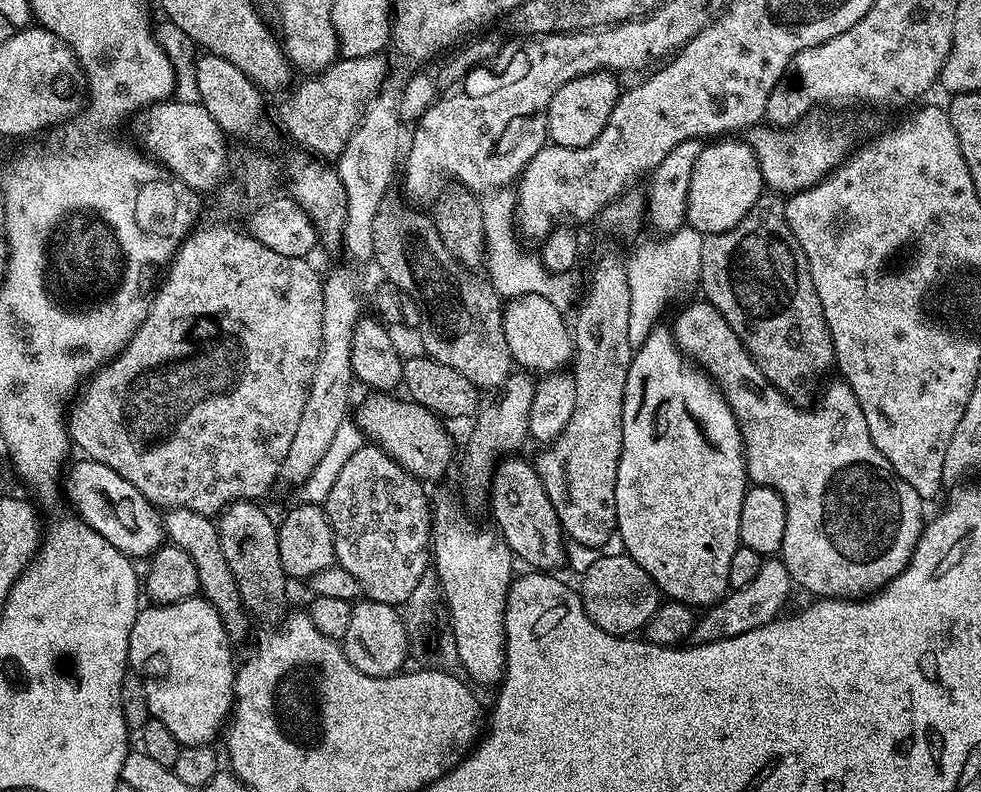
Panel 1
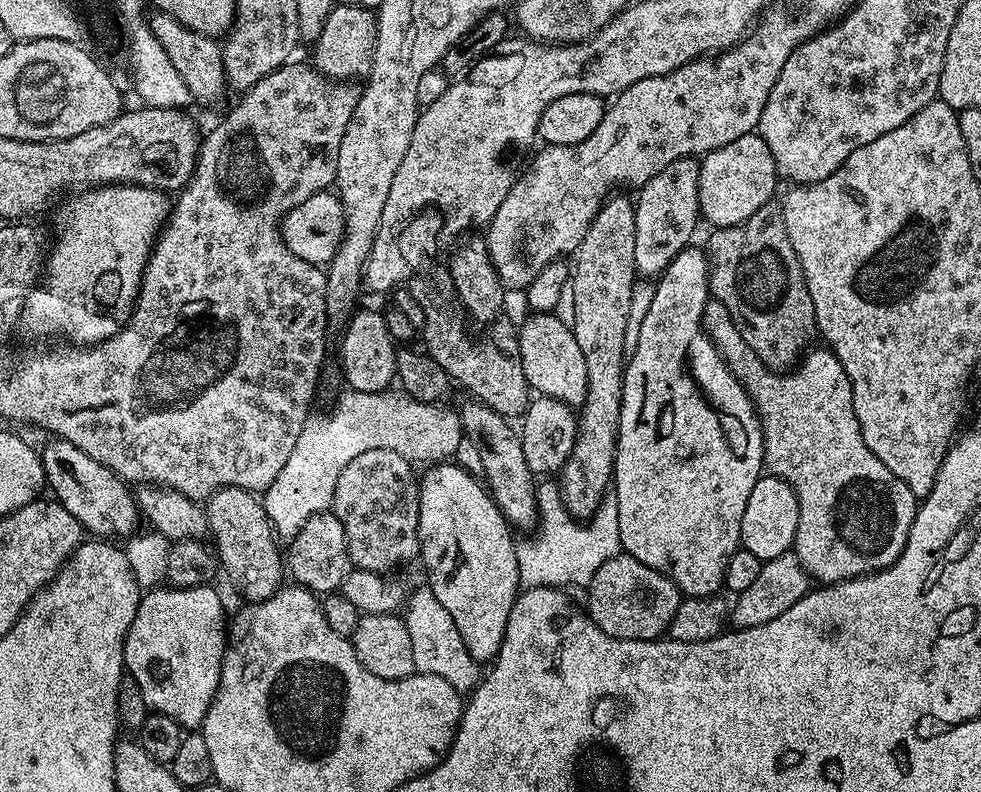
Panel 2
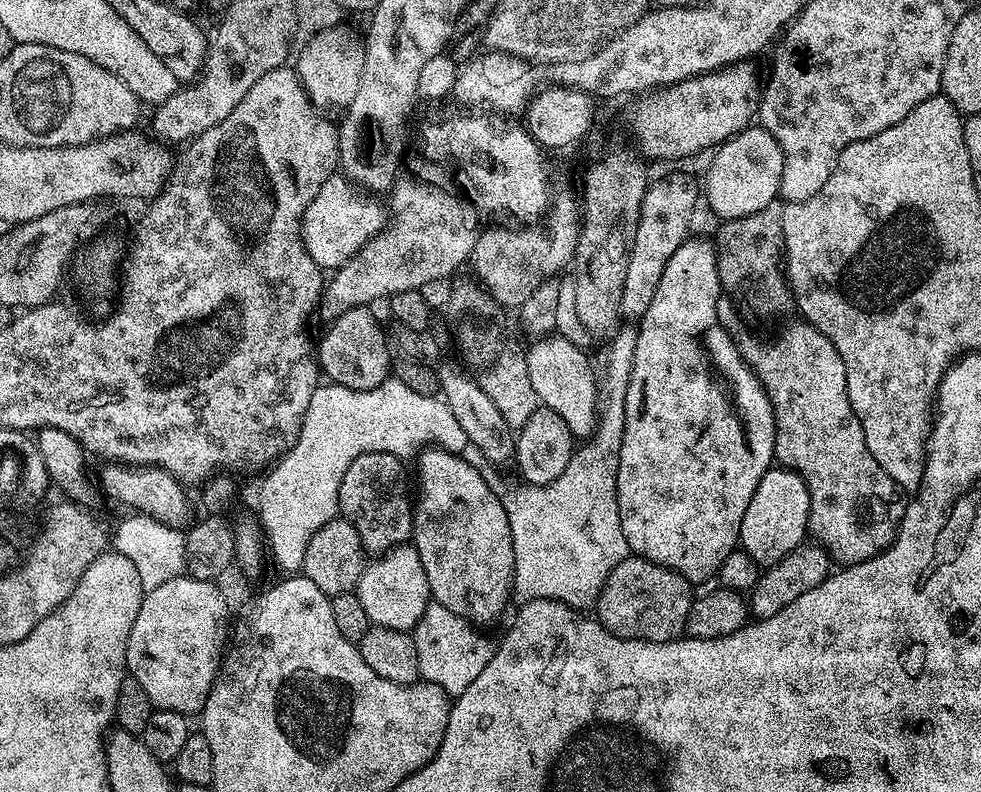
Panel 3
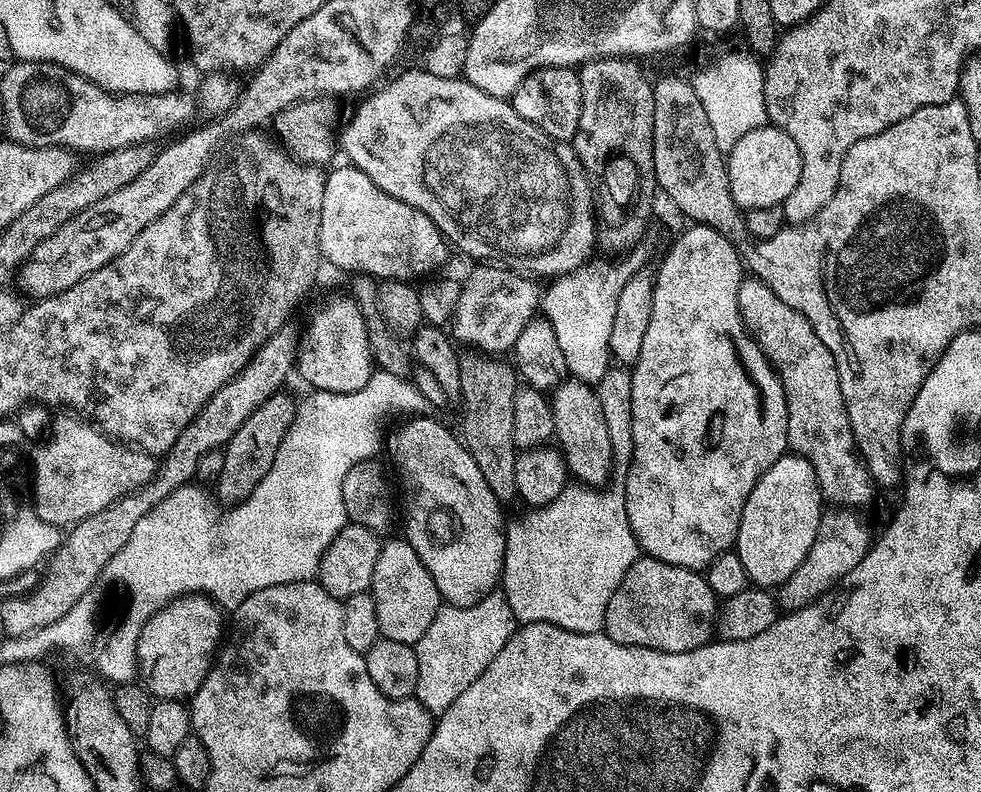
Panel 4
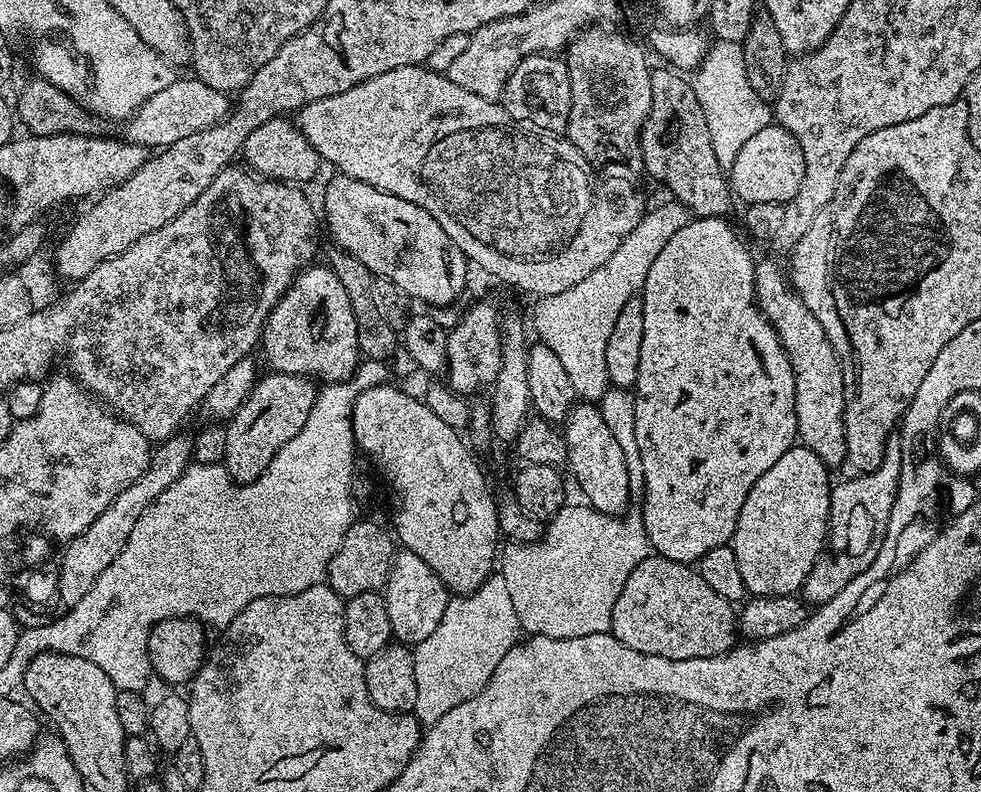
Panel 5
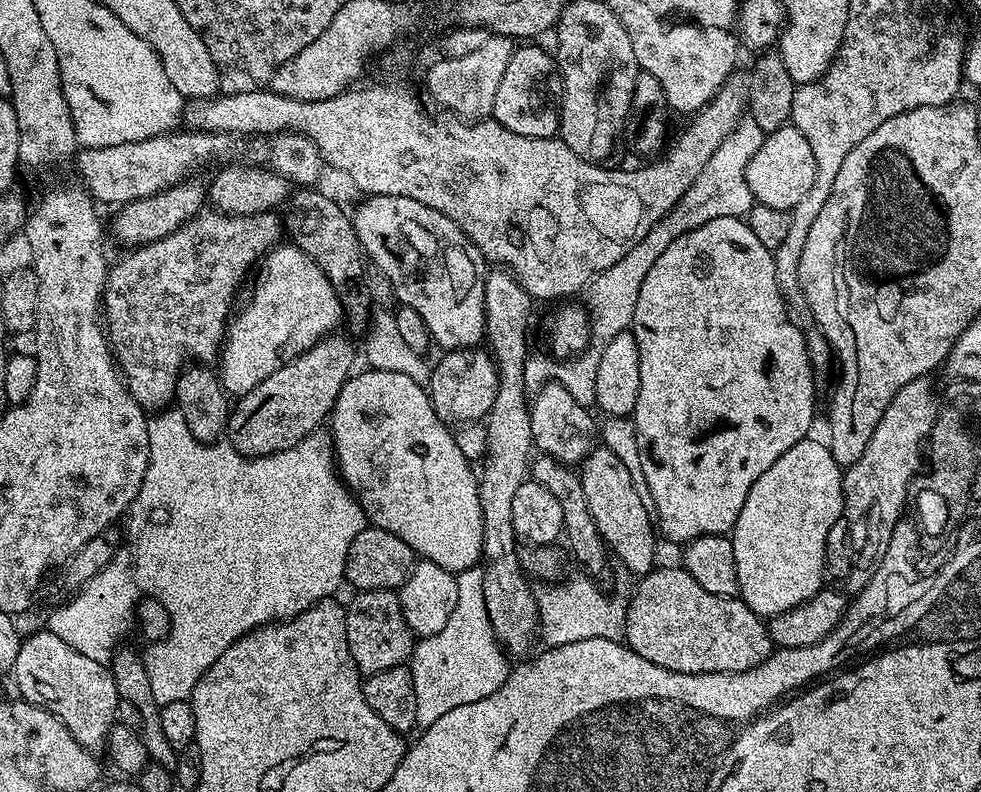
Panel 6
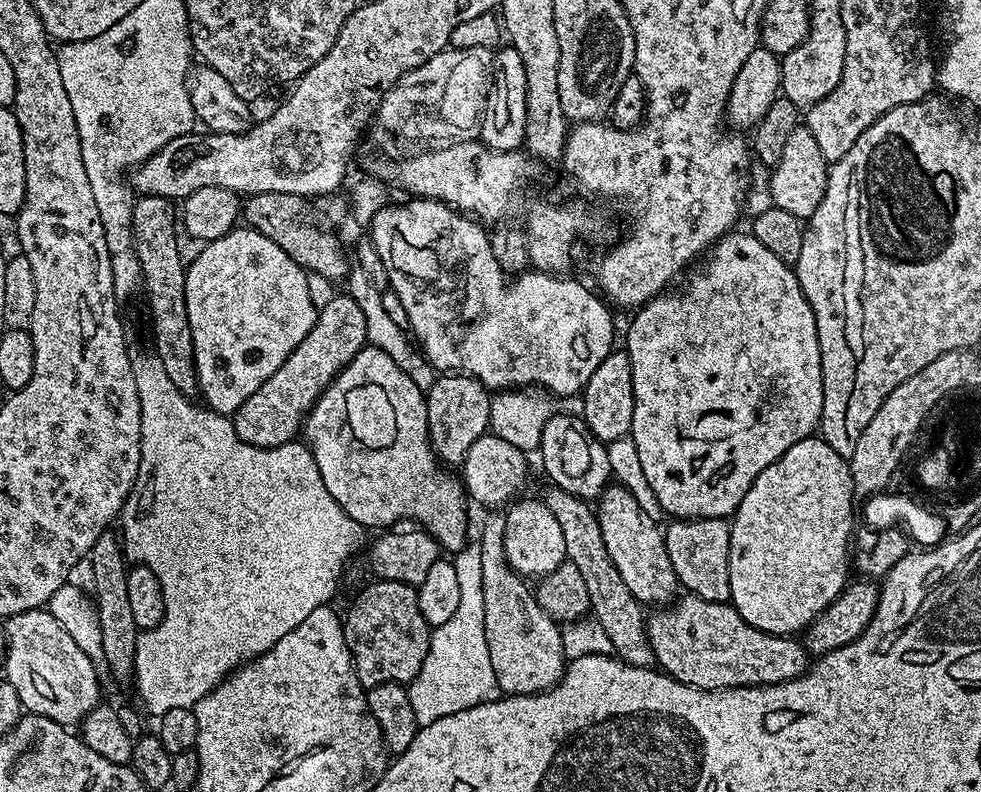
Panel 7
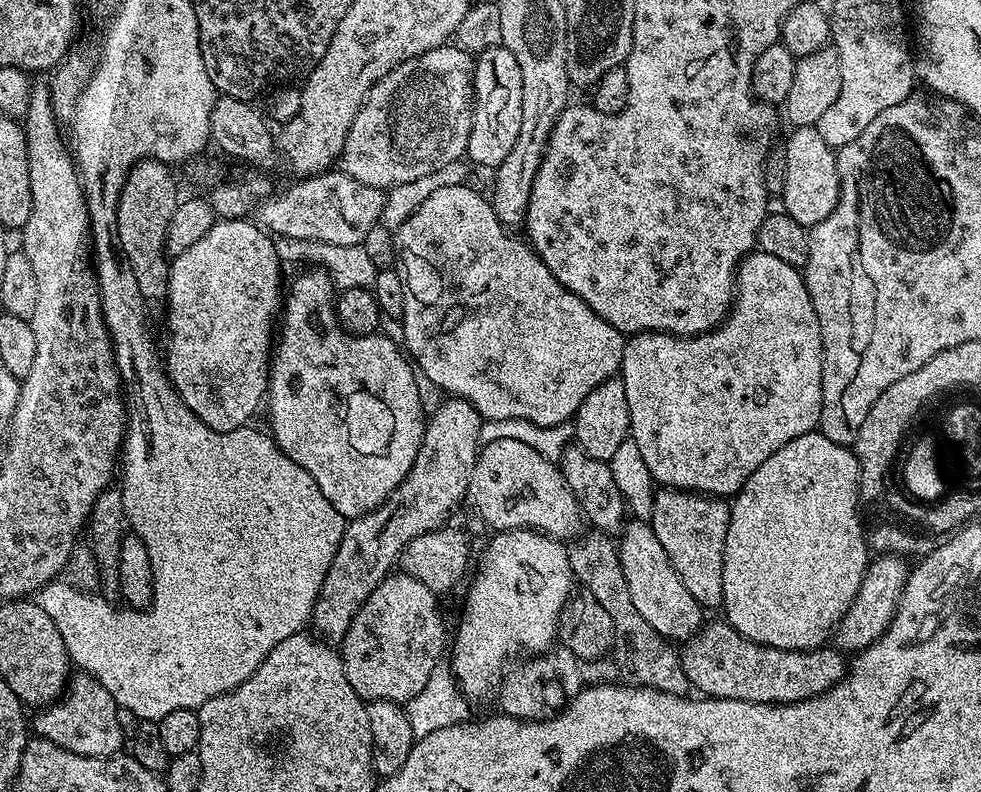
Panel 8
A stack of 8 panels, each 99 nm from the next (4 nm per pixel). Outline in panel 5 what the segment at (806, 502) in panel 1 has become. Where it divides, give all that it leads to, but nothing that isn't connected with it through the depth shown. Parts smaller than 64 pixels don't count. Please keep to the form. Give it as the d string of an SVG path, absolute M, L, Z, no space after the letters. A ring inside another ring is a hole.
M768 256L757 263L754 276L756 304L772 324L780 344L788 354L794 374L794 402L796 403L796 434L799 443L808 448L829 466L843 465L846 454L844 429L844 365L834 350L822 322L806 310L806 302L792 289L786 268L774 257Z

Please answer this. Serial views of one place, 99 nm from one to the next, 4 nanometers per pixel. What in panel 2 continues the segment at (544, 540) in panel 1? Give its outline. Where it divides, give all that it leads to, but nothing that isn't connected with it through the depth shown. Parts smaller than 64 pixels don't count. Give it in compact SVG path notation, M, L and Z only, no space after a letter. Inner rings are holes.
M479 402L459 405L460 427L463 435L476 443L476 452L480 455L480 468L484 471L483 479L486 487L492 493L492 501L497 504L509 525L517 529L527 524L535 525L538 520L536 511L537 477L526 466L526 454L522 450L522 439L511 428L513 426L503 416L500 416L490 405Z

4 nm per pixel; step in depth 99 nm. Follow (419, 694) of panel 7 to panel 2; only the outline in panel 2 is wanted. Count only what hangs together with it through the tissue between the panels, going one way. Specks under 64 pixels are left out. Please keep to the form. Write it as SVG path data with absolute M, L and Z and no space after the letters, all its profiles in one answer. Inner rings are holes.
M427 586L411 589L403 618L406 630L410 630L417 673L425 672L438 678L446 678L446 682L450 682L450 686L457 688L461 694L475 689L482 676L481 665L472 657L470 650L466 650L466 642L462 642L462 634L458 634L458 626L454 626L454 618L450 618L446 606L442 606L442 602L434 598Z

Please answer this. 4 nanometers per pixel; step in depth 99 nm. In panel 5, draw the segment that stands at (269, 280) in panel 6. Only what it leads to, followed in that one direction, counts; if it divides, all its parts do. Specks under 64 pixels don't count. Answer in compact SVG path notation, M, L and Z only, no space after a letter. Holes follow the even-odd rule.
M309 266L303 269L268 315L262 337L264 360L272 372L306 376L320 382L348 380L356 368L356 363L361 363L362 360L358 346L358 322L354 322L354 310L350 310L350 297L346 294L342 282L338 282L338 274L334 274L327 266L316 267Z

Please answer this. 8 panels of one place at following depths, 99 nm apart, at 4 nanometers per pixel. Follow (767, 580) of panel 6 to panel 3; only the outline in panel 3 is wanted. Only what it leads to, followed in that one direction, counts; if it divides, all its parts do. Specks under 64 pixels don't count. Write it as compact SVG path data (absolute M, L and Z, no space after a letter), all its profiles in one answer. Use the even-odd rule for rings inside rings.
M773 466L758 482L750 506L746 506L746 515L742 518L739 547L754 562L761 566L777 564L786 554L790 554L798 545L805 543L809 535L810 494L806 482L800 473L791 468Z

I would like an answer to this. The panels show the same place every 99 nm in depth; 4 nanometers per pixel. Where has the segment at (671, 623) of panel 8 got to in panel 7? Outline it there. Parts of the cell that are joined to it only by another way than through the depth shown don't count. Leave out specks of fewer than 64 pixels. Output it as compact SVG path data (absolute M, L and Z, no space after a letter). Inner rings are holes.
M615 482L609 483L594 507L610 562L614 562L618 574L622 574L622 582L626 582L630 594L634 594L634 598L644 606L667 605L677 595L678 581L674 566L670 566L670 554L666 554L661 525L648 517L642 506L638 506L630 490Z

